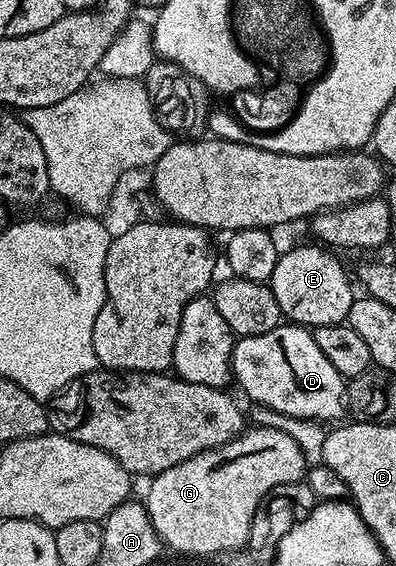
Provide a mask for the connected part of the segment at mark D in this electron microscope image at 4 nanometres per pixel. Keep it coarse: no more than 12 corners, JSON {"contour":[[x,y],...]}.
{"contour":[[291,321],[237,338],[232,378],[253,400],[325,425],[346,380]]}

